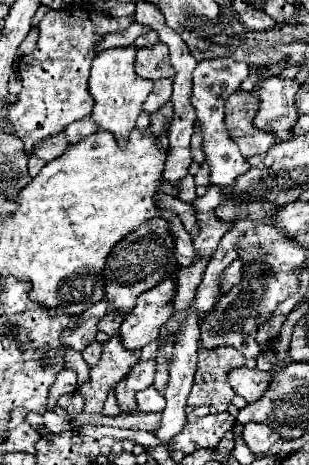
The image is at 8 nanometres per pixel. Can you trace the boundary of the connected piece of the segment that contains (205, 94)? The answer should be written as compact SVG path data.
M226 58L202 60L194 68L194 90L192 90L192 106L198 116L198 124L204 132L204 154L206 162L210 164L210 182L222 188L230 188L234 180L244 174L250 164L242 158L234 140L230 140L228 130L224 126L224 104L228 96L250 76L250 68L244 62L234 62Z

